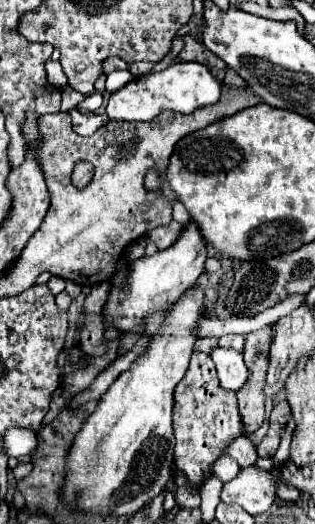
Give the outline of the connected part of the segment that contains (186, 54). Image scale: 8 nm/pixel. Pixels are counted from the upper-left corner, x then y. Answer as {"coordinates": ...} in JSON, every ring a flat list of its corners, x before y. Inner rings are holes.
{"coordinates":[[187,36,187,40,185,40,185,48,179,54,179,62,199,62,199,64,205,64,205,66,217,68,217,70,227,68,227,64,219,56,211,54,201,42,193,40,191,36]]}

